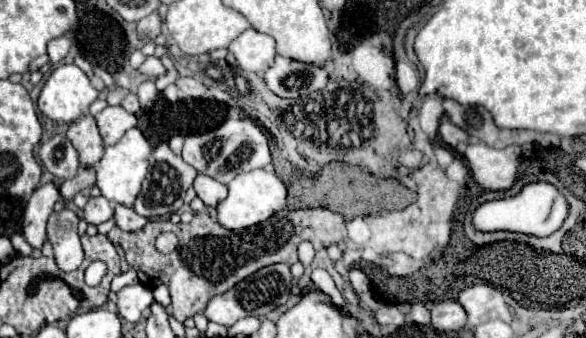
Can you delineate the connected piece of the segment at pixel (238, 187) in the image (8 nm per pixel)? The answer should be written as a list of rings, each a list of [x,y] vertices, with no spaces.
[[[255,169],[249,173],[241,173],[229,183],[227,199],[217,205],[217,215],[219,215],[217,221],[227,229],[245,229],[245,227],[257,225],[257,223],[269,219],[279,209],[283,209],[285,197],[287,197],[287,189],[273,171]]]

